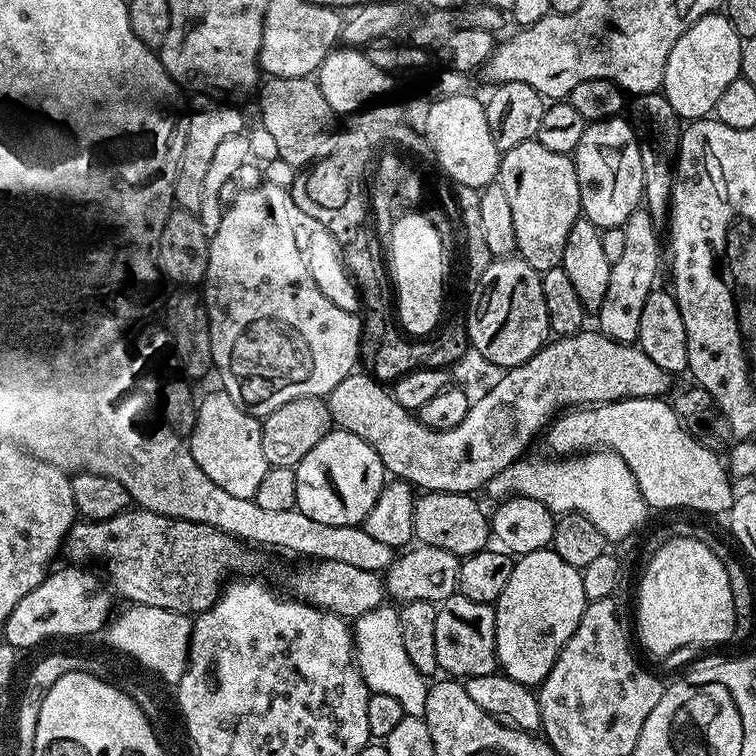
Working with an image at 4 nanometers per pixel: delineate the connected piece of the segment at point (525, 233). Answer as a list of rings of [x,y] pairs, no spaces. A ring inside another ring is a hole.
[[[527,140],[500,157],[498,182],[510,201],[514,217],[516,252],[534,270],[543,273],[560,267],[570,226],[581,219],[578,174],[571,155],[546,150],[537,140]]]

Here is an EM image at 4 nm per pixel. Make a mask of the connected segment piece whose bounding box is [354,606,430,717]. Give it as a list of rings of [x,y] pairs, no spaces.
[[[381,606],[356,617],[354,621],[356,664],[360,667],[369,693],[390,694],[393,698],[398,698],[398,702],[402,702],[404,715],[423,717],[430,684],[421,672],[414,670],[414,662],[410,662],[406,646],[402,646],[399,611],[395,607],[388,607]]]

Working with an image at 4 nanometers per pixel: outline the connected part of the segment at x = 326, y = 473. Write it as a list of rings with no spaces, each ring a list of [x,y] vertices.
[[[339,430],[328,432],[295,469],[298,478],[296,508],[306,514],[306,518],[326,522],[326,526],[363,525],[386,483],[384,464],[372,447],[362,442],[358,434]]]

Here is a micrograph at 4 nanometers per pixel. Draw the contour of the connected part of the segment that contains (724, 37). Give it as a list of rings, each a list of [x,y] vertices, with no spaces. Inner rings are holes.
[[[719,11],[698,18],[698,22],[674,42],[674,50],[670,50],[670,58],[666,58],[662,91],[681,121],[702,120],[715,113],[718,97],[740,76],[741,47],[742,37],[734,30],[727,15]]]

